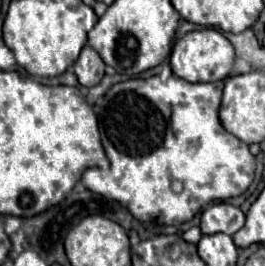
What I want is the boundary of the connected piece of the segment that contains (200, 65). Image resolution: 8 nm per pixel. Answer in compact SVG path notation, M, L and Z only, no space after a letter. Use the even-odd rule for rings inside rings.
M200 29L200 31L186 33L180 41L174 43L174 49L172 49L172 55L170 55L172 73L178 75L184 81L190 81L190 83L224 81L230 75L232 63L234 63L234 47L216 29Z

